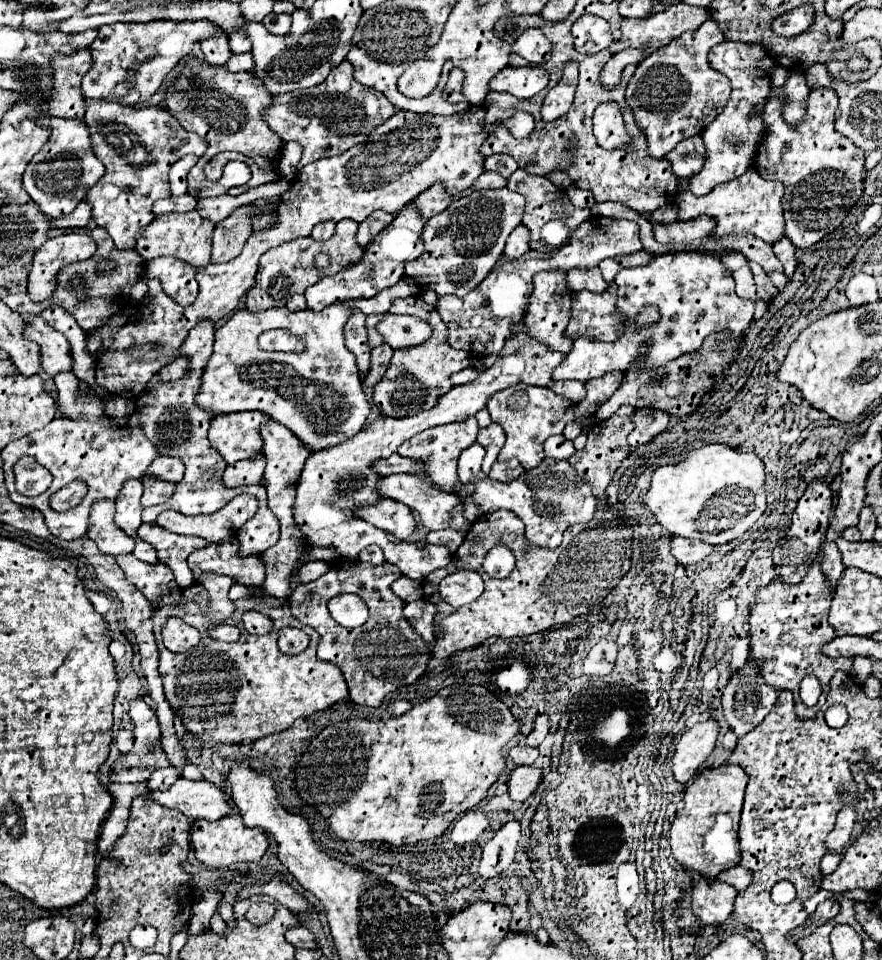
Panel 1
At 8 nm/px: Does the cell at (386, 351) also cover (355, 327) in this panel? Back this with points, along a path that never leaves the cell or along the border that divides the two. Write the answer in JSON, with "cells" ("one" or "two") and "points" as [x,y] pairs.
{"cells":"two","points":[[361,378],[364,376],[364,373],[367,373],[369,371],[371,365],[370,355],[372,349]]}

